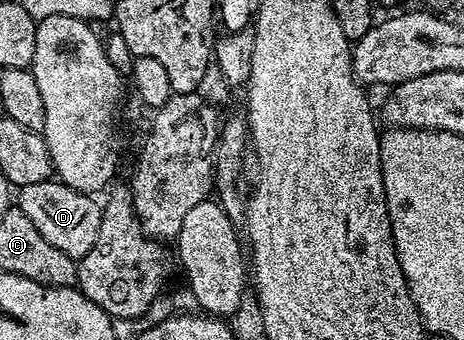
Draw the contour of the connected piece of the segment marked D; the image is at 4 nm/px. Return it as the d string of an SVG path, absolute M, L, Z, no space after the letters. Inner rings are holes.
M39 181L35 185L20 188L19 206L27 218L35 224L35 229L55 245L55 249L63 249L73 259L81 259L95 245L95 237L99 237L99 221L101 220L102 204L97 203L92 194L71 189L65 183L54 181Z

